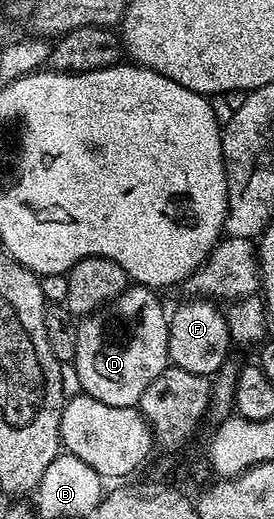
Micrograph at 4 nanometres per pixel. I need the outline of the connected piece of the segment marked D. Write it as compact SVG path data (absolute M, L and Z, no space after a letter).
M136 283L130 284L114 301L104 309L80 318L77 334L79 343L75 347L75 359L71 369L77 372L77 381L81 384L80 392L86 397L94 397L111 407L133 407L138 404L151 384L151 379L169 368L169 317L167 309L161 306L152 288Z

